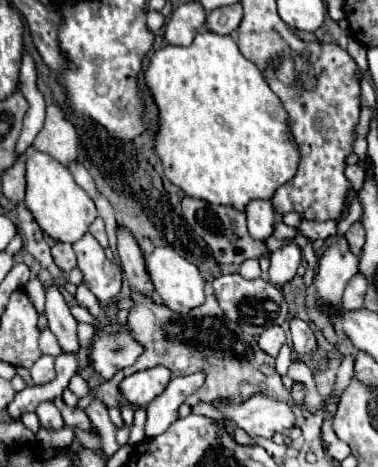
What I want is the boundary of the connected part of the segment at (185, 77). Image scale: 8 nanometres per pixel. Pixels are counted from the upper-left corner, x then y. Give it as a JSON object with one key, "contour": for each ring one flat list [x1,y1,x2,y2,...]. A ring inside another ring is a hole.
{"contour":[[205,29,199,35,195,35,195,39,193,39,193,43,189,47,177,47,177,45,161,47,151,57,151,63,149,63,147,71,145,71,145,81,147,81,147,87,151,89,153,97,155,97,155,103,159,105,161,127,159,127,159,133,157,133,157,139,155,139,157,155,163,161,163,169,165,169,165,175,169,177,169,181,173,185,181,187,185,191,185,195,201,199,201,201,207,201,207,203,213,203,213,205,227,205,227,207,233,207,237,211,243,211,247,207,247,203,253,201,253,199,271,199,275,195,275,191,281,185,285,185,297,173,299,149,297,149,297,143,293,141,293,137,289,139,291,131,289,131,287,111,285,111,283,103,279,101,279,97,269,89,263,73,249,59,245,59,241,55,241,51,239,51,239,47,237,47,237,43,235,43,235,39,231,35,217,35,217,33]]}

